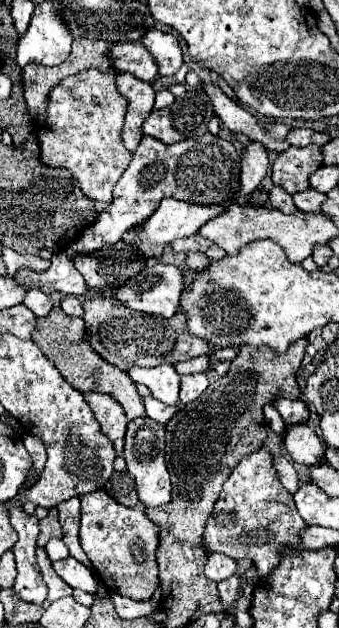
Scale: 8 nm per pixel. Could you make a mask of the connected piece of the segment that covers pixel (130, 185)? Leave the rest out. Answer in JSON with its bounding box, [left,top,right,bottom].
[67,134,241,256]

